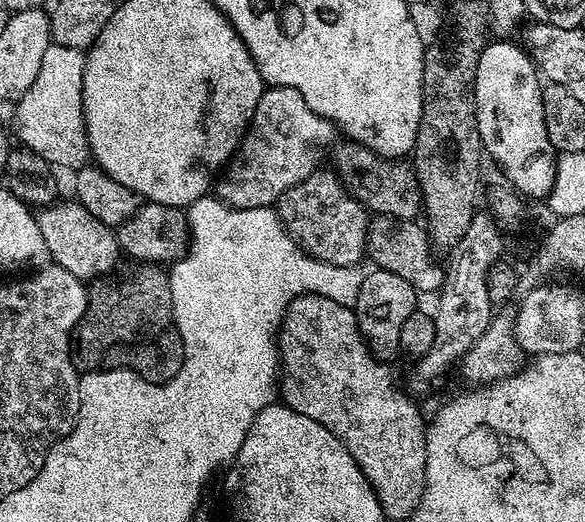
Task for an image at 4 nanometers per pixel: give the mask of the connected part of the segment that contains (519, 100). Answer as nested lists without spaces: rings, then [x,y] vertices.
[[[491,42],[479,55],[475,79],[475,117],[483,151],[495,159],[508,185],[520,196],[550,196],[555,185],[557,153],[547,133],[543,90],[537,65],[511,42]]]

